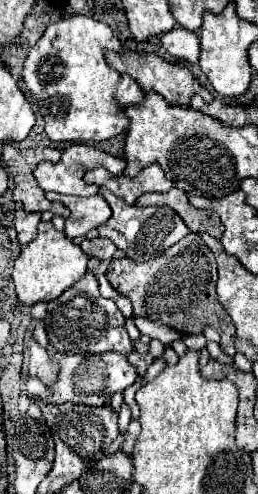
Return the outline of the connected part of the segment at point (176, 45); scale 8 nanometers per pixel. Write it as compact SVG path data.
M174 28L166 32L166 36L160 36L162 46L168 54L172 54L176 60L184 60L190 64L198 62L200 56L200 38L194 32L186 32L184 28Z

